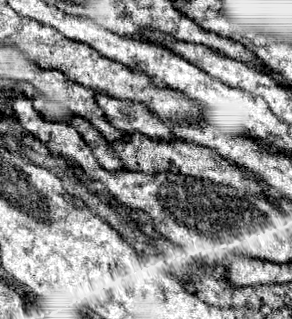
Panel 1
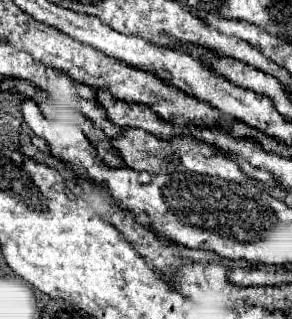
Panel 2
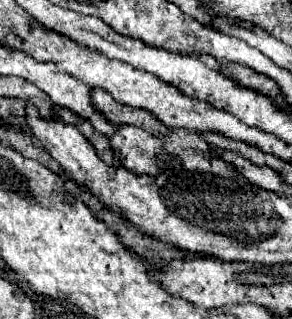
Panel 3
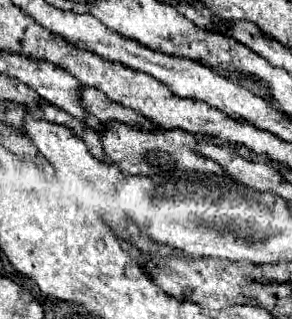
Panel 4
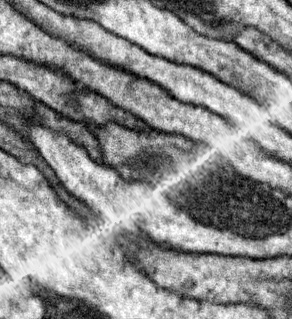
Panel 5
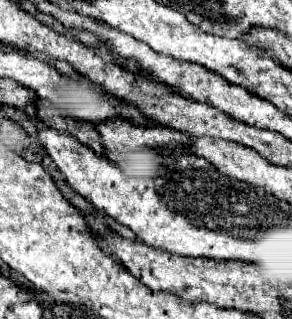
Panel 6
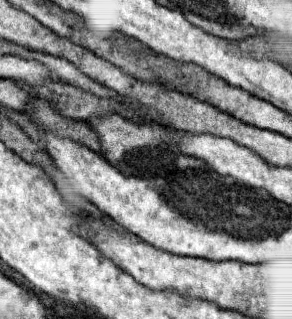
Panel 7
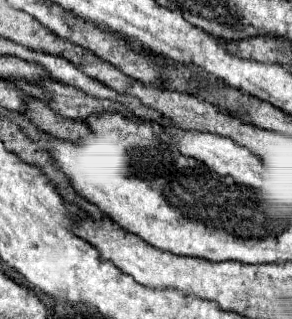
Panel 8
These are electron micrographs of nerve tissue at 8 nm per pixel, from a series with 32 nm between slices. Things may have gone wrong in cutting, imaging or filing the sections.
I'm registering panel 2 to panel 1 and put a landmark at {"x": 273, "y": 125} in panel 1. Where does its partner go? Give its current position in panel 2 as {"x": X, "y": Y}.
{"x": 278, "y": 123}

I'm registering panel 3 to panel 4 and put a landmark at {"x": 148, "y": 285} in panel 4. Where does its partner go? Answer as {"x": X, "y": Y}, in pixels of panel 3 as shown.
{"x": 142, "y": 284}

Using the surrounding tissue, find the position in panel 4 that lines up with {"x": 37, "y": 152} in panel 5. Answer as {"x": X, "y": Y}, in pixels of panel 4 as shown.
{"x": 36, "y": 149}

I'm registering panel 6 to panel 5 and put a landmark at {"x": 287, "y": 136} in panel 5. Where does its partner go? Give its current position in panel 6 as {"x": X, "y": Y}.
{"x": 282, "y": 140}

